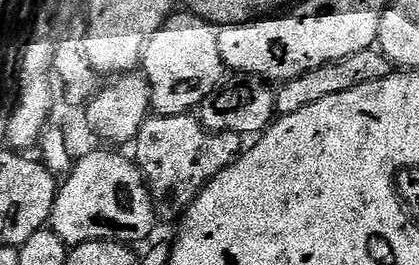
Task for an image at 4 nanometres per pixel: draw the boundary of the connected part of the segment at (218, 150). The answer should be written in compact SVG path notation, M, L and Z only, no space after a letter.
M192 112L186 114L153 113L146 119L142 128L138 128L138 136L134 143L134 149L136 149L134 161L148 182L148 191L152 193L152 203L156 205L157 215L161 219L173 218L173 220L183 216L190 208L190 204L194 204L198 192L206 188L206 184L214 180L214 176L222 172L222 168L226 168L234 159L240 157L242 153L240 142L242 142L241 135L234 132L215 134L212 130L207 130L199 117Z

